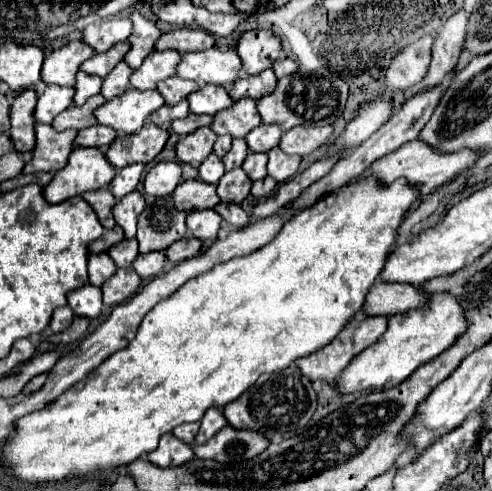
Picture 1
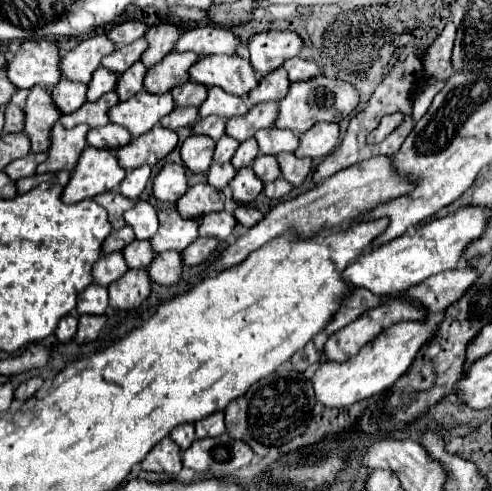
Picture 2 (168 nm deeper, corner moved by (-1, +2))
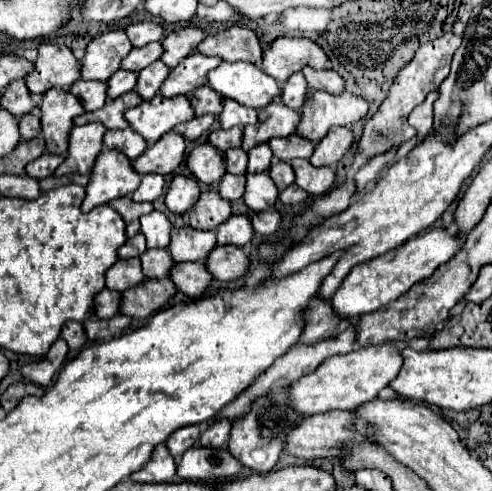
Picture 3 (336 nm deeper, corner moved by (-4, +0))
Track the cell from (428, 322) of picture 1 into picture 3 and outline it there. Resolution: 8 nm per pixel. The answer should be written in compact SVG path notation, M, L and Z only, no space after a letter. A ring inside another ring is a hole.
M386 340L378 346L358 348L342 356L324 360L312 374L292 384L292 406L304 414L320 414L332 410L354 410L368 400L374 400L382 388L386 388L402 368L402 344Z

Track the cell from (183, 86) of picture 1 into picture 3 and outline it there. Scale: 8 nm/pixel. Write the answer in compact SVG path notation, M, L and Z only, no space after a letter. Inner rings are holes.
M204 84L204 86L196 88L192 92L192 96L188 94L188 100L190 100L196 116L202 116L202 114L214 114L216 116L216 112L220 112L222 96L216 90L212 90L208 84Z

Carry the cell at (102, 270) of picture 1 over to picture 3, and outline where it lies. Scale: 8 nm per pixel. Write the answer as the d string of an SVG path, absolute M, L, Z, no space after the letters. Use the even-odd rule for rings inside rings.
M118 258L116 264L110 266L106 272L106 288L116 292L124 292L126 288L136 286L142 280L144 274L138 258Z

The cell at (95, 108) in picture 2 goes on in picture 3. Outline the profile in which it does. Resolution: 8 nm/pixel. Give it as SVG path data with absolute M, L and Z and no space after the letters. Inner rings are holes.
M126 92L124 96L118 96L116 100L108 100L100 110L94 112L84 112L74 118L74 124L90 124L90 122L100 122L106 128L128 128L128 122L124 120L124 110L140 104L140 96L136 92Z

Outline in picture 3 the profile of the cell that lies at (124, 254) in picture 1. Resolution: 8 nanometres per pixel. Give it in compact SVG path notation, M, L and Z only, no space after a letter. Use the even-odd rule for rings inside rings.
M162 248L146 250L142 256L142 272L146 278L164 278L168 274L168 268L172 266L172 258Z

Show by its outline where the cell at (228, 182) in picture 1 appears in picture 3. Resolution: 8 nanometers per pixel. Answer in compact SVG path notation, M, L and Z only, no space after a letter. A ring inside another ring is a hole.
M268 172L248 174L246 180L248 180L246 192L244 192L246 206L254 212L262 212L262 210L272 208L278 198L278 188L276 188L276 184L272 184L272 178L268 176Z

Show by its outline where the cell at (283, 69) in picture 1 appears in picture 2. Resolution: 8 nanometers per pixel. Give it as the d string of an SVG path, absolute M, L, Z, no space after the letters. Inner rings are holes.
M291 58L283 64L283 68L289 72L291 82L307 82L309 78L317 78L317 74L321 74L321 68L315 62L303 58Z

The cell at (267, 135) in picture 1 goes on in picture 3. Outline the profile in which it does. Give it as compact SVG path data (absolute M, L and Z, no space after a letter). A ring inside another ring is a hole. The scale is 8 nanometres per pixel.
M284 136L284 138L272 138L268 140L272 154L276 160L290 162L294 158L310 158L314 152L314 142L304 140L302 136Z

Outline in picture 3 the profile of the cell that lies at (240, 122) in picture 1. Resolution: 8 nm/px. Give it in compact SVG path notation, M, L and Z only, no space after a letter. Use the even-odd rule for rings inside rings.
M280 102L268 104L258 112L258 122L244 126L242 150L250 150L260 142L268 142L274 136L290 136L300 120L300 112L286 108Z

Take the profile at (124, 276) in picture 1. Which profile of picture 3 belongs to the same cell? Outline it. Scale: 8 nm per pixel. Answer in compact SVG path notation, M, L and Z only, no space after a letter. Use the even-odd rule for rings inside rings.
M148 278L144 284L128 288L120 298L120 312L130 318L148 318L158 308L162 308L168 298L176 292L174 284L168 278Z

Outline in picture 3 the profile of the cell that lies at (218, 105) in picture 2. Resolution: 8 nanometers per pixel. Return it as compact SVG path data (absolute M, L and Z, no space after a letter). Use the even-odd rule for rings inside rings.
M232 98L222 100L222 112L220 112L220 126L232 128L232 126L246 126L254 124L258 118L258 112L254 108L244 108L242 104L236 104Z

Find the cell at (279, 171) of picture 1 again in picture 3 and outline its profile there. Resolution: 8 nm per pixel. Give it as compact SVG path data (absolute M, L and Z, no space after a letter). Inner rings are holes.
M292 160L290 162L296 174L296 184L310 192L310 196L322 196L334 184L334 170L332 168L316 168L308 160Z

